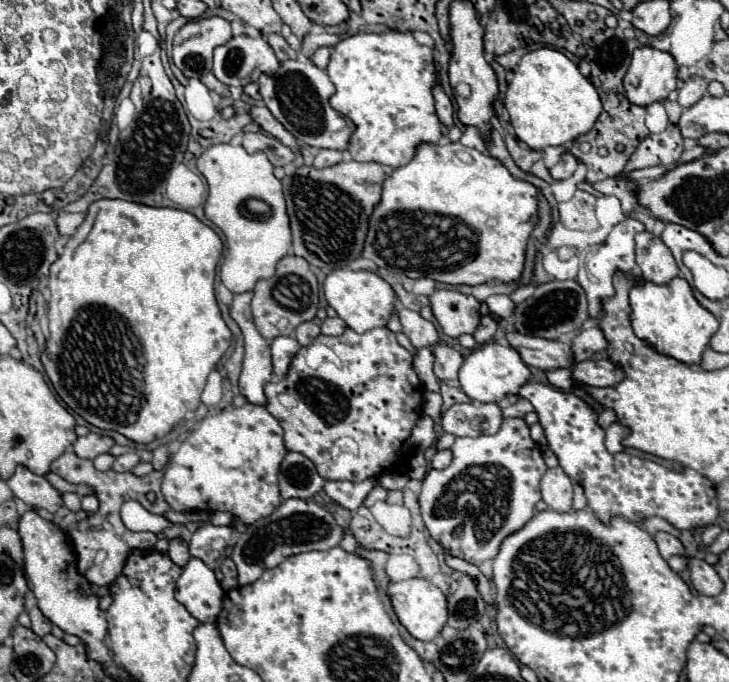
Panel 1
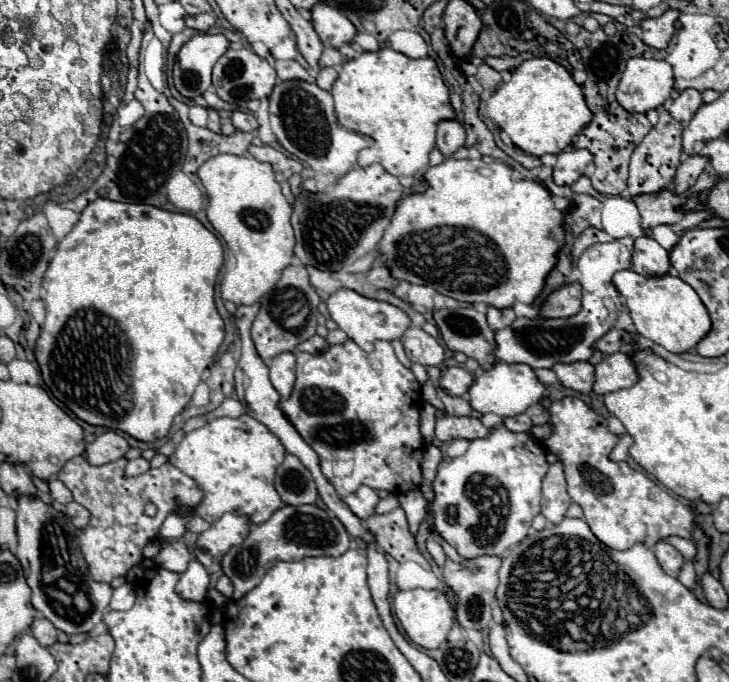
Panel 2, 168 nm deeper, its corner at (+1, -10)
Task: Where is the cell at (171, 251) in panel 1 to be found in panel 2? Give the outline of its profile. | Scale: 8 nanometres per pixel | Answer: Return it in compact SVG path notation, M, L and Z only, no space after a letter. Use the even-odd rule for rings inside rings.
M95 199L95 201L91 201L91 203L83 209L79 221L65 238L67 238L67 249L63 249L63 247L59 245L59 249L57 249L57 253L55 253L53 261L49 263L49 269L45 271L45 277L43 277L43 281L45 281L45 299L43 299L43 301L45 301L45 309L47 309L47 321L45 321L45 325L43 325L43 329L41 329L41 335L39 335L37 345L35 345L35 357L37 357L37 361L39 361L43 381L45 381L45 385L49 387L49 391L51 391L51 393L53 393L63 405L67 405L67 407L75 413L77 419L81 419L81 421L85 421L85 423L89 423L89 425L105 427L105 429L111 429L111 431L123 431L123 433L135 437L137 441L145 441L145 443L153 443L155 439L163 439L163 437L169 433L175 415L181 413L181 411L191 403L191 397L193 397L193 393L195 393L195 387L201 383L201 377L203 377L205 369L213 363L213 359L215 359L215 355L217 355L217 351L219 351L219 347L221 347L221 343L223 343L223 337L225 337L223 319L221 319L221 315L217 313L217 309L215 309L215 301L213 301L215 279L217 279L217 273L219 273L219 269L221 269L221 265L223 265L223 247L221 247L219 239L217 239L211 231L207 231L207 229L205 229L195 217L191 217L191 215L187 215L187 213L171 213L171 211L163 211L163 209L151 207L151 205L117 203L117 201L109 201L109 199ZM88 223L95 223L95 225L99 225L99 227L97 227L95 231L89 231L90 224ZM86 231L89 231L89 233L81 239ZM80 240L81 243L79 243Z

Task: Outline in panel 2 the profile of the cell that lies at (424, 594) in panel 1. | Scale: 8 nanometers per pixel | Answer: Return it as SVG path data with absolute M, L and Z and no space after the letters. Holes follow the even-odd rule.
M411 589L411 591L397 591L393 597L395 615L407 633L407 637L425 649L437 649L441 643L445 643L447 633L453 625L455 611L451 603L447 601L445 593L441 591L427 591L427 589Z

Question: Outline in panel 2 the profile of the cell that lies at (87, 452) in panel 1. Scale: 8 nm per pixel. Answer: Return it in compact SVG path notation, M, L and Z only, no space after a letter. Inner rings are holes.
M107 431L85 447L85 459L93 465L105 465L121 459L127 453L127 449L129 445L121 435Z

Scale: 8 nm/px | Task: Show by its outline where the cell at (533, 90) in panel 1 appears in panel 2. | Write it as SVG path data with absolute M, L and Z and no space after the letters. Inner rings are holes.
M535 57L529 61L523 61L513 73L511 79L507 83L503 83L487 101L487 117L499 127L503 129L511 141L523 149L529 155L541 157L545 153L561 153L565 147L569 147L573 143L573 139L589 125L589 119L593 119L593 113L589 111L587 103L585 103L585 95L581 91L581 87L573 81L571 73L555 63L549 57Z

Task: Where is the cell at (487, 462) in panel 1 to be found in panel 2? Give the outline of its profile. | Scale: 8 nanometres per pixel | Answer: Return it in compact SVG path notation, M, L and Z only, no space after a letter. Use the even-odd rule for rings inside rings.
M505 425L495 427L487 439L471 441L465 455L455 457L451 463L439 467L433 481L433 531L455 547L463 559L475 559L481 555L503 557L511 547L519 545L527 537L531 521L539 513L541 481L547 473L547 467L549 463L545 461L545 449L531 433L513 433Z

